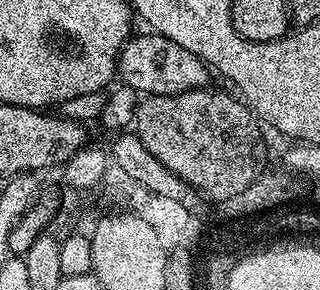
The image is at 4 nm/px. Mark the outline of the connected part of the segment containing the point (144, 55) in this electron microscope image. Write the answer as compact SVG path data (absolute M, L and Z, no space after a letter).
M147 33L133 34L120 50L118 79L123 86L132 87L137 93L149 95L177 95L187 91L198 91L209 86L210 68L190 49L182 49L164 35Z

